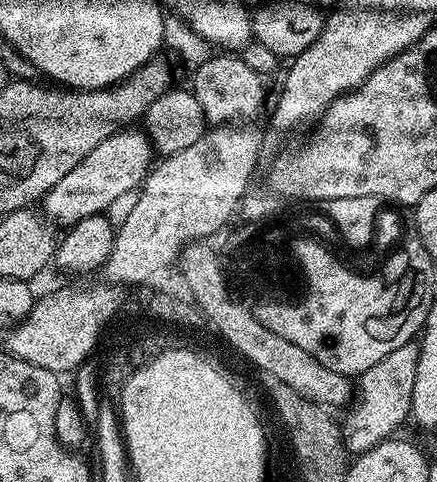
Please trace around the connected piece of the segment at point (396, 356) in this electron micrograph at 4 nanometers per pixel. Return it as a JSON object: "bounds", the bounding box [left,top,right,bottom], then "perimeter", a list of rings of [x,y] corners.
{"bounds":[340,342,419,453],"perimeter":[[[410,342],[391,350],[383,362],[371,366],[355,380],[355,395],[340,421],[341,439],[346,453],[365,453],[376,444],[382,444],[394,435],[393,432],[404,420],[410,419],[415,394],[415,374],[419,368],[419,347]]]}

